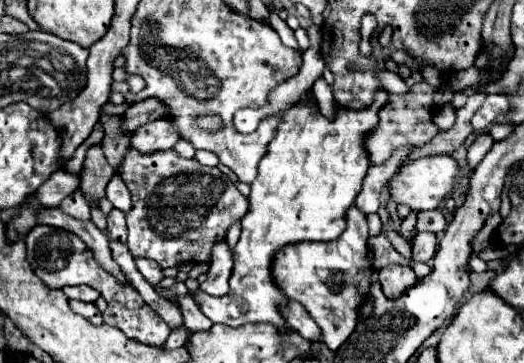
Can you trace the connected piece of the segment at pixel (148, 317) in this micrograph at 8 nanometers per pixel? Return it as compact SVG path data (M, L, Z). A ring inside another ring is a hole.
M37 224L29 230L27 238L27 258L35 270L35 274L49 286L49 288L63 288L63 286L77 286L77 284L87 284L101 292L101 296L107 300L107 310L103 312L103 322L109 326L115 326L123 330L125 336L135 338L143 344L153 344L153 346L163 346L165 340L171 334L171 328L167 322L151 308L147 306L139 292L129 286L121 284L111 272L103 270L103 266L95 260L93 252L83 244L83 240L67 230L53 228L53 226L43 226Z

